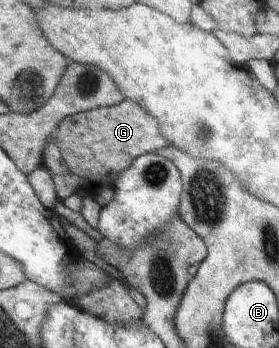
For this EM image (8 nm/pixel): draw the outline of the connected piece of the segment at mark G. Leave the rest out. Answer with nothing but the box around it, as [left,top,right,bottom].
[53,100,170,192]

